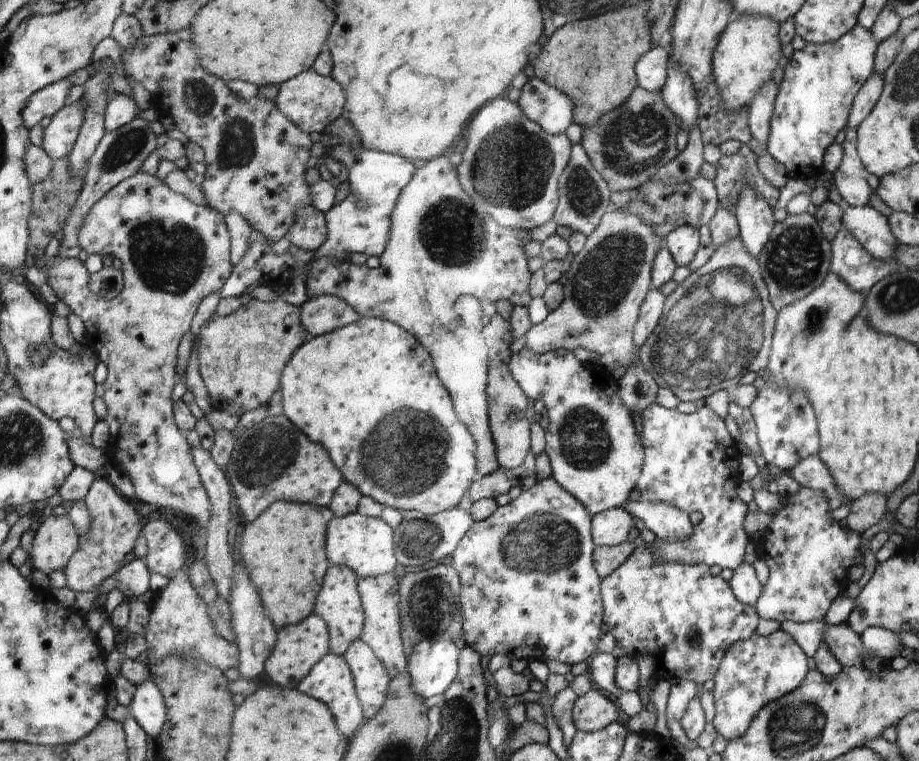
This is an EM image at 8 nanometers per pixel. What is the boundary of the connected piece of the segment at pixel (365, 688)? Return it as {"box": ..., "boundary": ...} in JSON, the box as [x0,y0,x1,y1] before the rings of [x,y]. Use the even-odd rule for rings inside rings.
{"box":[343,640,391,719],"boundary":[[[363,640],[352,642],[343,658],[350,668],[362,712],[370,719],[386,703],[391,683],[390,674],[386,673],[382,662]]]}

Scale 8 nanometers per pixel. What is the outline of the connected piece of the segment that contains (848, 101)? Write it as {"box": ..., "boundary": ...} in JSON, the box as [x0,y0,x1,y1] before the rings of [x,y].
{"box":[766,26,879,182],"boundary":[[[857,26],[842,39],[832,44],[807,43],[802,51],[795,51],[784,70],[784,80],[777,90],[774,116],[770,120],[770,136],[766,148],[768,153],[786,170],[787,179],[804,179],[814,182],[824,169],[824,156],[827,149],[835,143],[835,138],[841,130],[847,128],[853,101],[866,80],[875,73],[875,56],[879,43],[872,36],[871,30]]]}

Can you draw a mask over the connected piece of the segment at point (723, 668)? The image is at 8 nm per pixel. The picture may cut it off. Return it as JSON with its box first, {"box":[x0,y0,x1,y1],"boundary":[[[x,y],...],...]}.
{"box":[714,629,812,741],"boundary":[[[781,629],[769,636],[757,631],[747,640],[734,642],[726,650],[714,679],[716,732],[727,741],[742,738],[764,707],[797,691],[811,672],[812,658],[808,658],[796,640]]]}

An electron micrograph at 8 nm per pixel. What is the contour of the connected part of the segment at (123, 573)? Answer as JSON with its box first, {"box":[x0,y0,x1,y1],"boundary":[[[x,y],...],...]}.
{"box":[114,559,150,599],"boundary":[[[144,559],[128,562],[116,572],[114,588],[122,590],[125,599],[134,599],[150,590],[150,568]]]}

